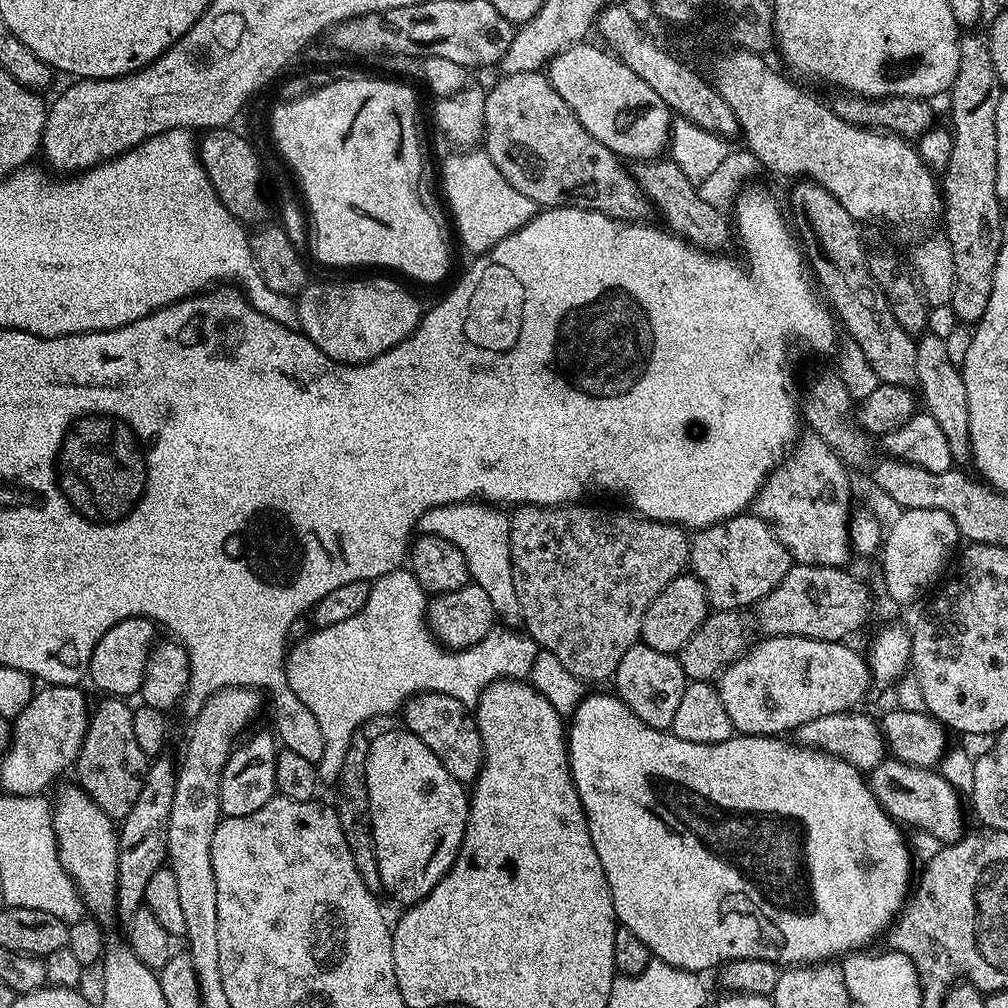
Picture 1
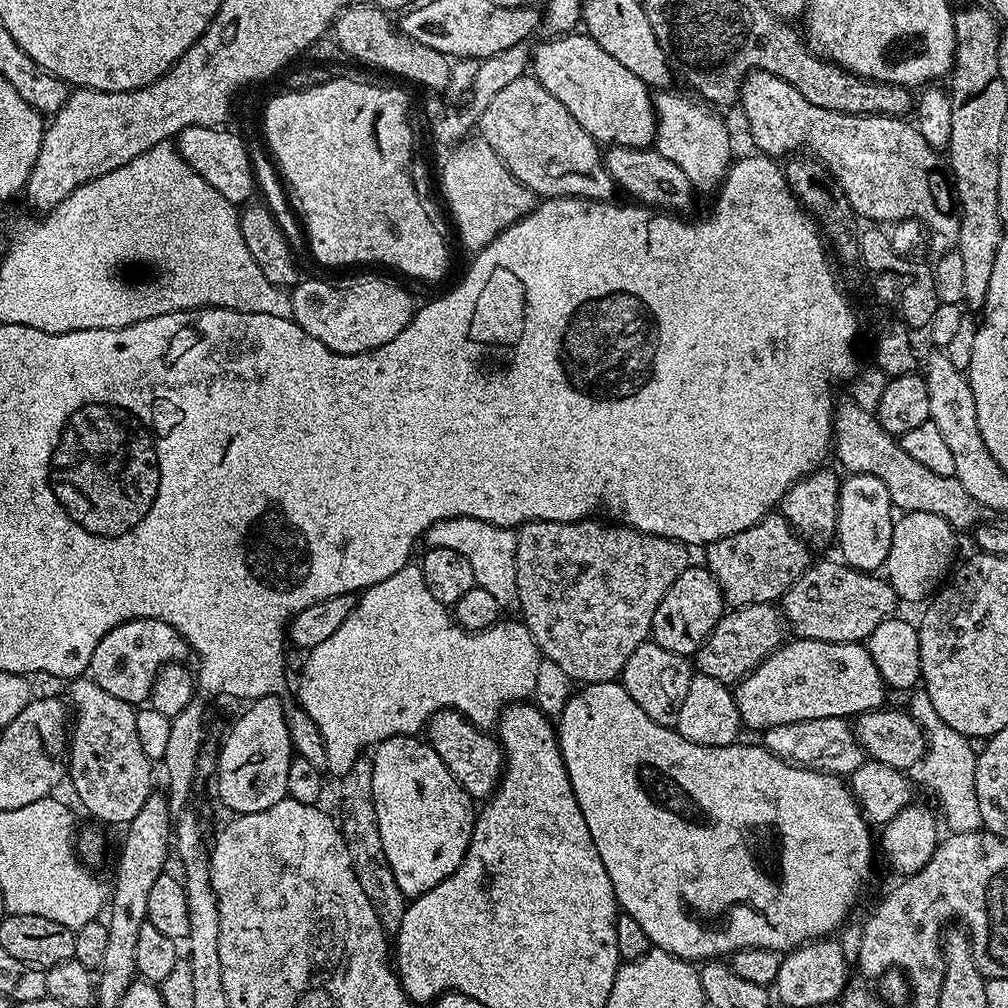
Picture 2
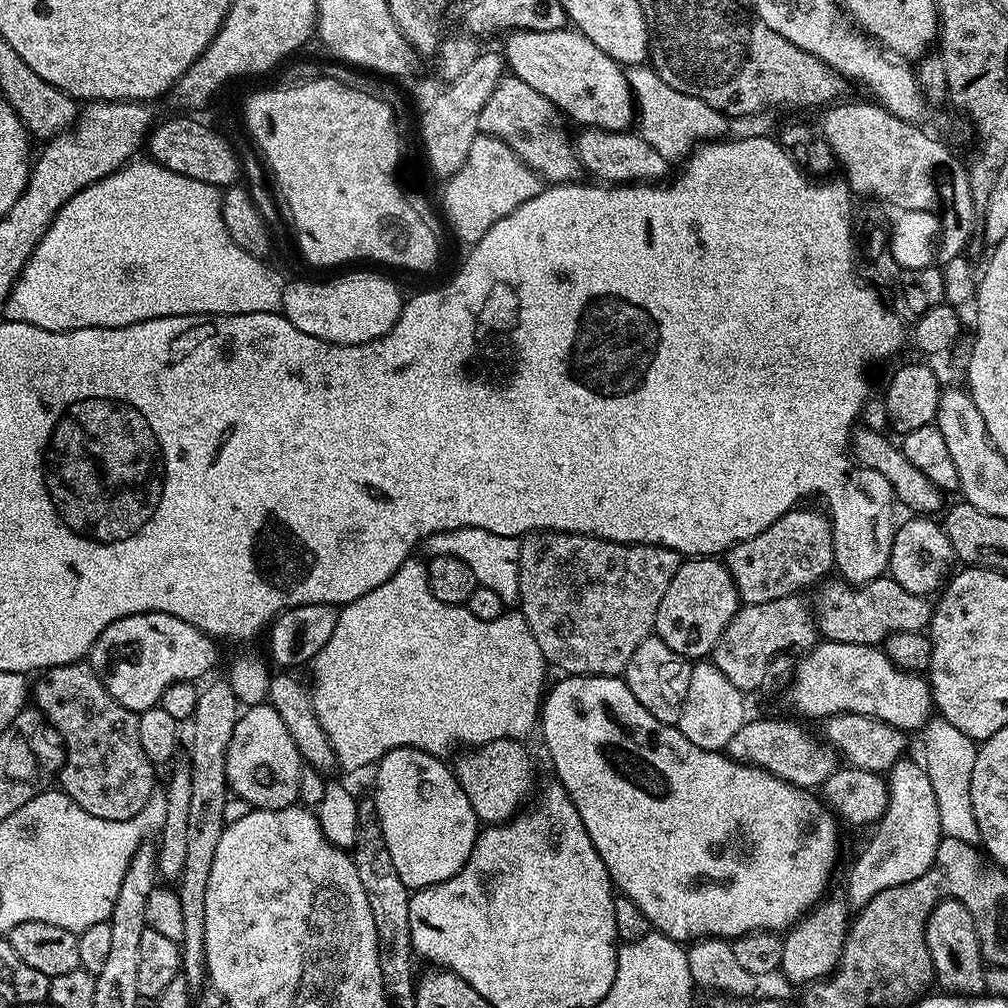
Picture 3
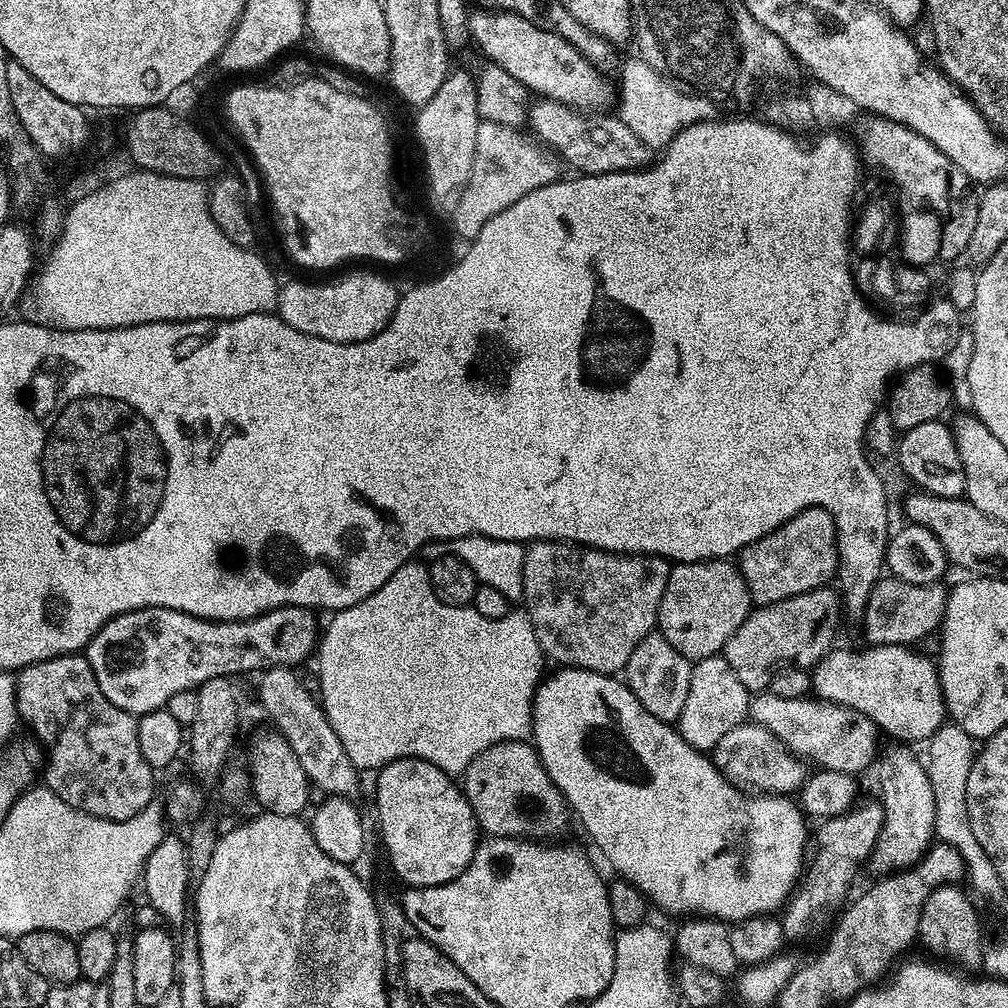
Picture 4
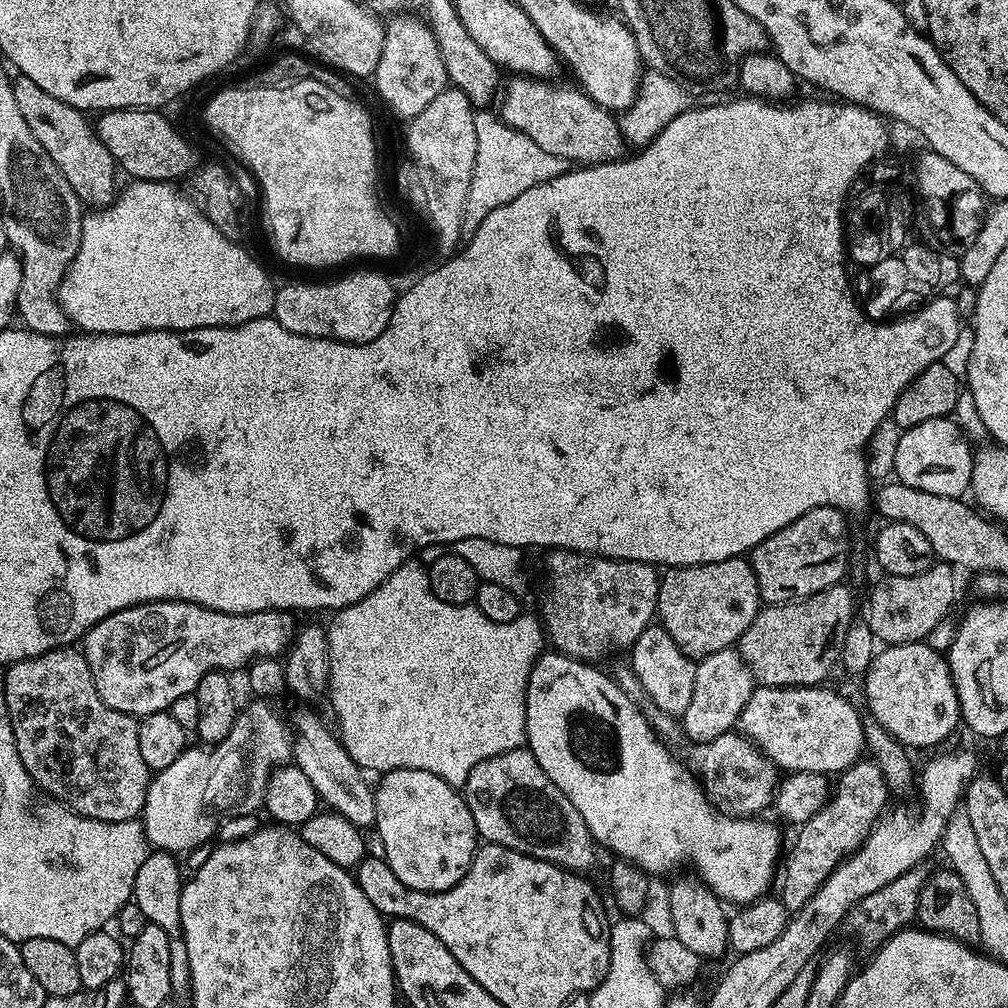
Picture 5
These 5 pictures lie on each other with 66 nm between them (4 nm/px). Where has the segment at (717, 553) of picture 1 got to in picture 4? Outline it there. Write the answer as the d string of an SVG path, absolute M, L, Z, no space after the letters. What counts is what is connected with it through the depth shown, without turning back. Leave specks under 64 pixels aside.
M824 508L802 510L770 534L747 544L738 554L738 567L752 591L752 603L756 606L782 602L831 585L840 567L832 513Z

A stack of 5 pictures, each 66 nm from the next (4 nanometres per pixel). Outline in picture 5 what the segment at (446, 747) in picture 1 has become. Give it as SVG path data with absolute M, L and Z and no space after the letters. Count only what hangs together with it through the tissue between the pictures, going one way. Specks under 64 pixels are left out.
M527 747L503 752L474 766L470 778L462 785L462 795L466 806L470 806L476 835L481 841L506 846L581 874L587 873L596 860L598 845L586 822L582 822L582 814L546 778L546 770L538 766L538 758Z

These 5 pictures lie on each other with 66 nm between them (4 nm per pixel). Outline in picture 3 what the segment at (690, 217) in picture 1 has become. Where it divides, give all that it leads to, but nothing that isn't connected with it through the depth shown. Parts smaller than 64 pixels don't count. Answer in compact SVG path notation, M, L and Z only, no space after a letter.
M584 128L574 136L574 147L583 171L608 186L660 182L670 168L670 162L636 130L607 132L601 128Z

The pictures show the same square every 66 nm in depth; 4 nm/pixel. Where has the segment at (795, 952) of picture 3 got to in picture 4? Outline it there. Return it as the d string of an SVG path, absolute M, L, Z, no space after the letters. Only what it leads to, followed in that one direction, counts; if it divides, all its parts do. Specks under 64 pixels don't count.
M873 798L863 804L857 803L850 811L844 812L841 816L829 816L823 821L820 829L814 832L814 848L816 844L816 853L811 853L806 867L801 875L800 883L796 885L791 896L788 897L782 909L782 923L784 926L784 935L789 941L804 940L832 911L845 907L849 899L848 887L852 884L852 879L856 876L856 871L869 859L878 840L879 832L883 826L883 806L879 799Z

